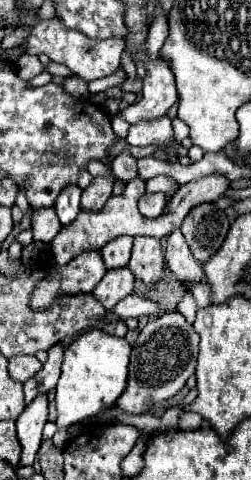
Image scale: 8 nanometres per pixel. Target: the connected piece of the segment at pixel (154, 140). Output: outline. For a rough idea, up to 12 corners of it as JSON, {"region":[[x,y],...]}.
{"region":[[168,116],[132,124],[130,146],[156,146],[178,162]]}

